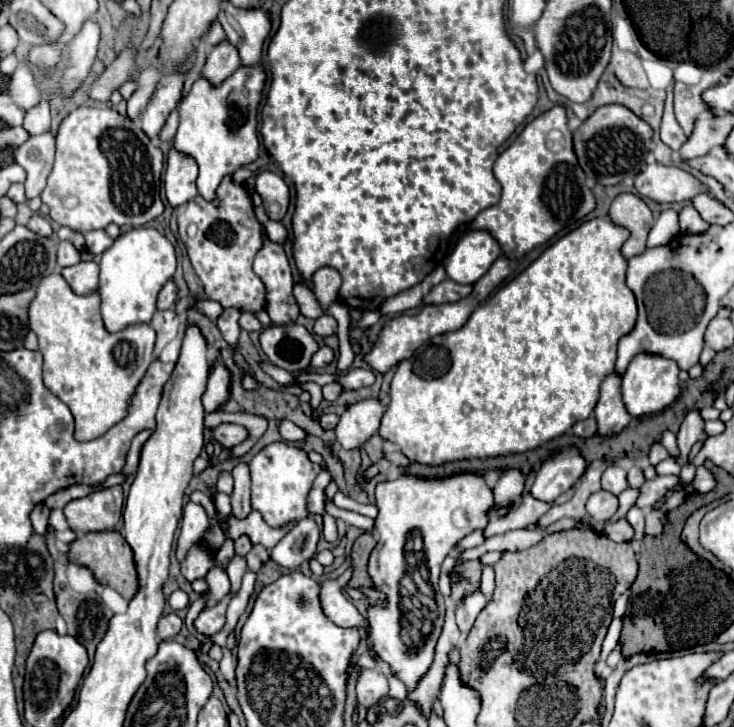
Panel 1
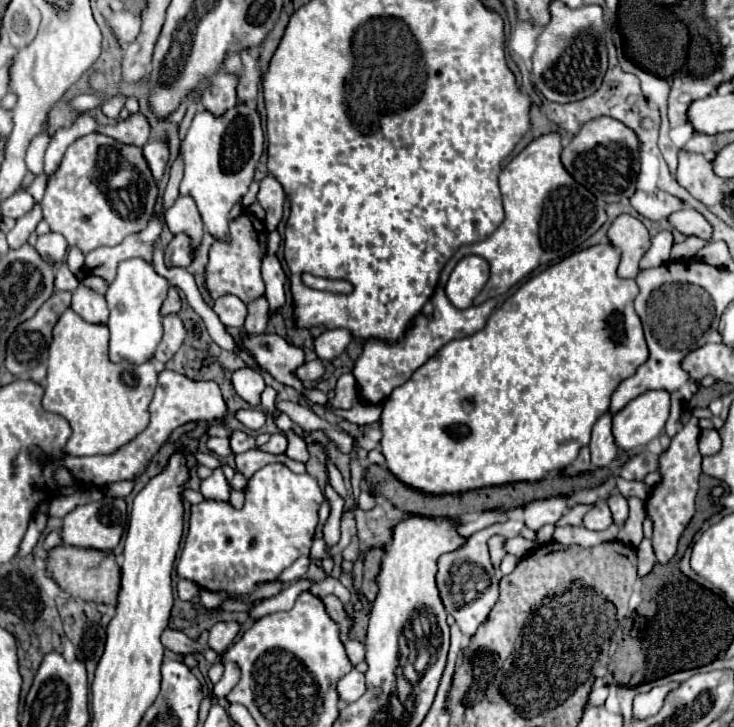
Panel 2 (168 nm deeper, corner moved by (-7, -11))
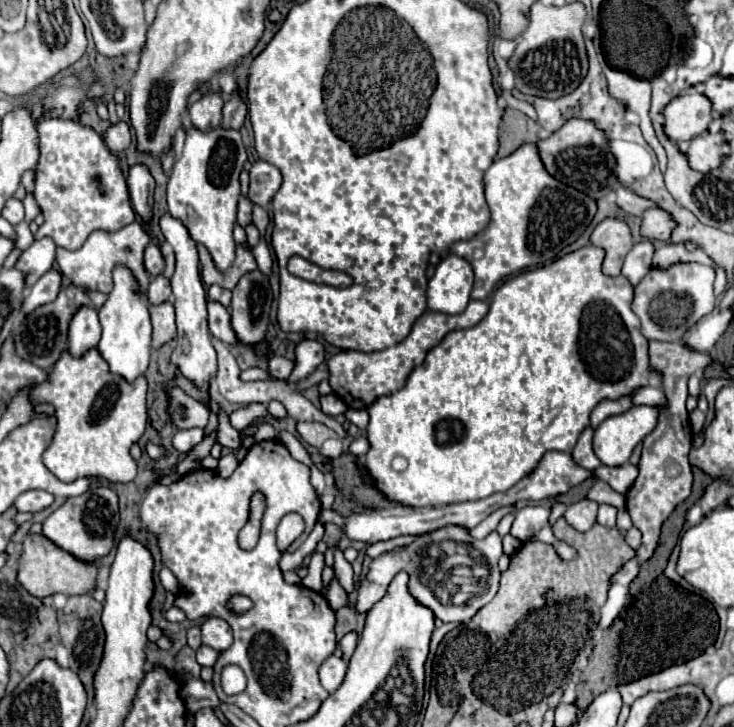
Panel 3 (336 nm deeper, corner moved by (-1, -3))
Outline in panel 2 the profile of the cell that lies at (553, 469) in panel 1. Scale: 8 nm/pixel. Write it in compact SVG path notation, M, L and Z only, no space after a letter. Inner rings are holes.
M544 499L540 503L530 503L508 512L511 518L522 518L524 524L532 531L538 531L540 527L548 523L556 523L564 511L568 509L568 499Z

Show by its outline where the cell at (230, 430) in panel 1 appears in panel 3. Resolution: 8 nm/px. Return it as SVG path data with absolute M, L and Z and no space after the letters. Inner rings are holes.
M184 429L184 431L178 431L172 439L174 447L180 451L180 453L188 453L194 445L198 445L200 441L204 439L204 429Z

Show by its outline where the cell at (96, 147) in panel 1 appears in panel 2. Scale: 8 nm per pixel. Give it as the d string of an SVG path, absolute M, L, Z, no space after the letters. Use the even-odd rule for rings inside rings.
M92 133L74 141L60 163L60 167L48 177L46 193L42 199L42 215L50 225L50 231L64 235L70 247L78 247L84 255L102 245L118 245L124 237L142 231L148 225L148 219L154 215L154 203L158 197L158 187L148 171L142 149L134 145L118 143L106 135Z

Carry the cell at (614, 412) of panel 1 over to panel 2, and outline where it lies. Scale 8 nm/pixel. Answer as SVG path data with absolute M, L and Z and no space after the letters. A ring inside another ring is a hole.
M604 413L592 429L592 441L590 441L592 465L596 469L608 467L616 455L618 455L618 451L616 451L614 439L612 439L612 417L608 413Z

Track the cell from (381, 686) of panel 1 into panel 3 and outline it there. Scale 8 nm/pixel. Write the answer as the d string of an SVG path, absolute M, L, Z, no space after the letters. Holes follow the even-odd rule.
M330 655L322 667L320 667L320 681L322 681L322 687L330 693L334 693L340 685L342 685L342 679L346 677L346 671L348 671L348 663L338 659L336 655Z

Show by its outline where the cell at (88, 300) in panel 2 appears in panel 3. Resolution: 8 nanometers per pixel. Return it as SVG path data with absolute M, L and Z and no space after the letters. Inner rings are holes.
M82 305L72 321L70 321L70 333L68 333L68 351L72 355L82 355L88 349L96 347L100 339L100 323L98 323L98 311L92 305Z

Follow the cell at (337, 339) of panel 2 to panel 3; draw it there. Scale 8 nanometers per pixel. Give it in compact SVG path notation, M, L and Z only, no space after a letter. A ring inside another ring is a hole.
M304 339L296 347L296 367L290 375L290 383L308 377L324 361L324 345L316 339Z

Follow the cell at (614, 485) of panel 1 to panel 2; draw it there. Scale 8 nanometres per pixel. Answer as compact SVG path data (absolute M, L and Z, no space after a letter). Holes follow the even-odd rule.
M616 493L616 495L612 495L612 497L608 499L608 507L610 507L610 511L612 511L614 523L616 523L616 525L622 525L622 523L626 521L626 517L628 517L628 503L626 503L626 499L624 499L620 493Z

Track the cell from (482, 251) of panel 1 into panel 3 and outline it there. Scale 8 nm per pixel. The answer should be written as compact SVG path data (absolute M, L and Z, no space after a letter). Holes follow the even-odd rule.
M448 255L428 283L428 309L448 315L462 313L470 301L472 283L474 271L470 263L458 255Z

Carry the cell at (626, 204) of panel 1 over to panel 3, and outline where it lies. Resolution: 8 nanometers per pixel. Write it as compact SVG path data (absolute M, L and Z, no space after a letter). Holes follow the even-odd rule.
M604 219L592 233L590 243L606 251L602 271L606 275L620 275L624 257L632 249L632 233L626 221L622 219Z

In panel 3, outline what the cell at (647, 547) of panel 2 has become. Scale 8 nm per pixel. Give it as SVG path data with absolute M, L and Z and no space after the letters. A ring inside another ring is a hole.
M634 557L634 559L630 559L616 575L614 575L614 583L620 583L620 585L628 585L636 575L638 575L638 567L640 567L640 563L638 563L638 557Z

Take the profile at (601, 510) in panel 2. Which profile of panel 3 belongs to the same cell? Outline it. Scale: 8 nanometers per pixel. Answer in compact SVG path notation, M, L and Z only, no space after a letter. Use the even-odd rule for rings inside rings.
M584 499L584 501L578 501L578 503L570 505L566 509L564 517L574 529L588 531L596 523L596 513L598 513L598 503L590 501L590 499Z

